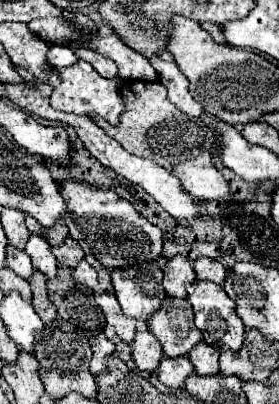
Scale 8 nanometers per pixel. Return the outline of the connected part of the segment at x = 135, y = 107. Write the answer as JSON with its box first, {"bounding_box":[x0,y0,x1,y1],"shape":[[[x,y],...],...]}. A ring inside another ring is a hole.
{"bounding_box":[91,81,231,201],"shape":[[[125,81],[123,83],[123,101],[127,105],[119,123],[113,127],[99,117],[91,117],[99,127],[103,127],[125,151],[155,161],[173,173],[181,185],[197,199],[227,201],[231,199],[231,189],[221,171],[215,167],[213,157],[221,153],[221,141],[217,129],[205,125],[201,119],[181,113],[167,99],[167,89],[161,83],[141,83]]]}

